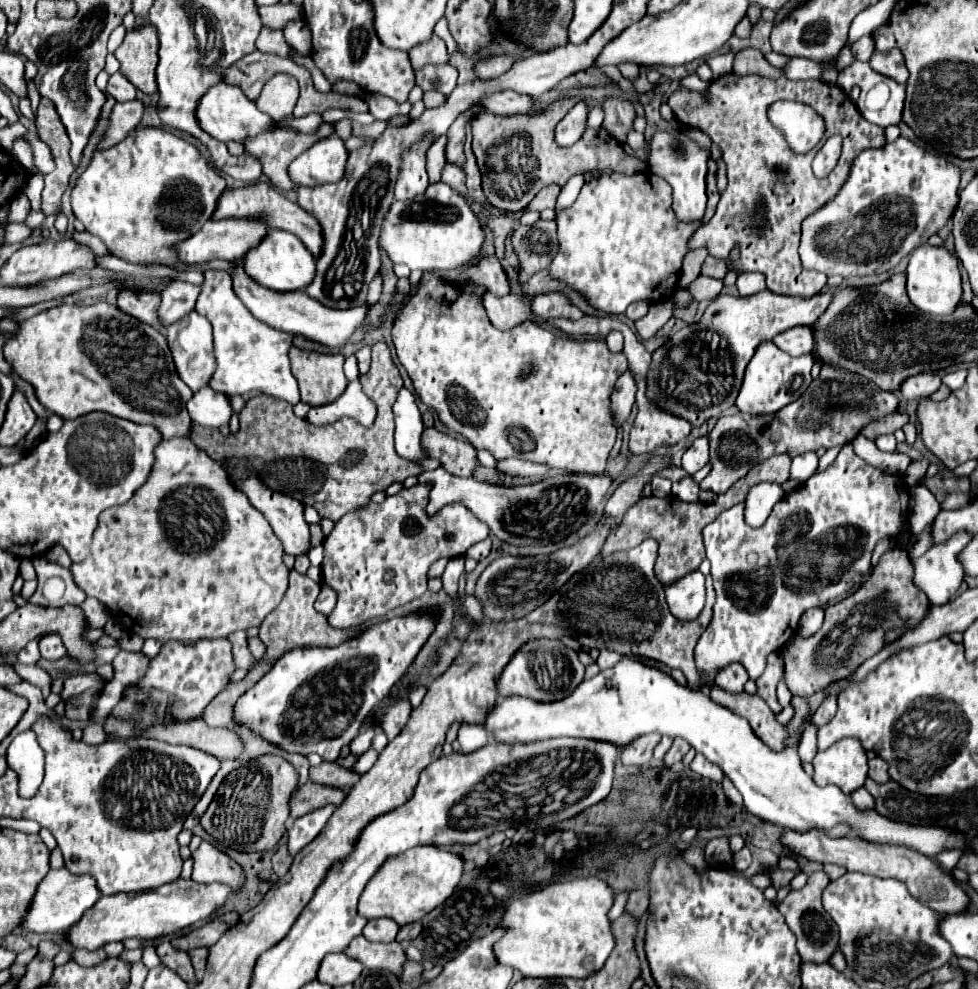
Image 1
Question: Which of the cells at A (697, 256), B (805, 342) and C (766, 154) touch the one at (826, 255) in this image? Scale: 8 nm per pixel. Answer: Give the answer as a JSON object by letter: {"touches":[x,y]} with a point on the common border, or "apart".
{"A":"apart","B":"apart","C":{"touches":[824,205]}}

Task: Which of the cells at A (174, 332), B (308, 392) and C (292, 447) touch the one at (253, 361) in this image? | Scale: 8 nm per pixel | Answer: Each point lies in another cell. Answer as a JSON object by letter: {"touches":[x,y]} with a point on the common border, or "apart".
{"A":{"touches":[212,341]},"B":{"touches":[293,373]},"C":{"touches":[271,397]}}

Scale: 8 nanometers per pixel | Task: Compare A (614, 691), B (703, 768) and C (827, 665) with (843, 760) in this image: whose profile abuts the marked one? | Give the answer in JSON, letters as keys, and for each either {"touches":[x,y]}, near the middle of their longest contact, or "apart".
{"A":{"touches":[830,784]},"B":"apart","C":"apart"}

